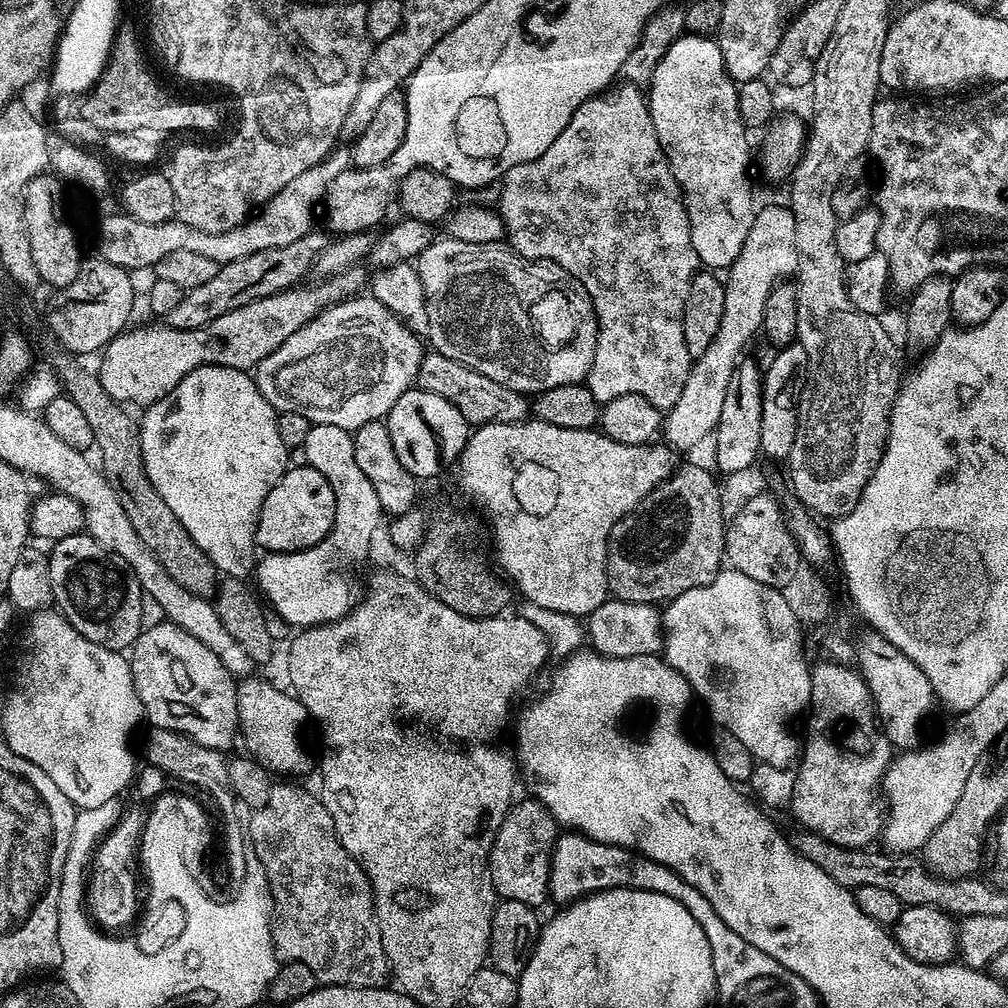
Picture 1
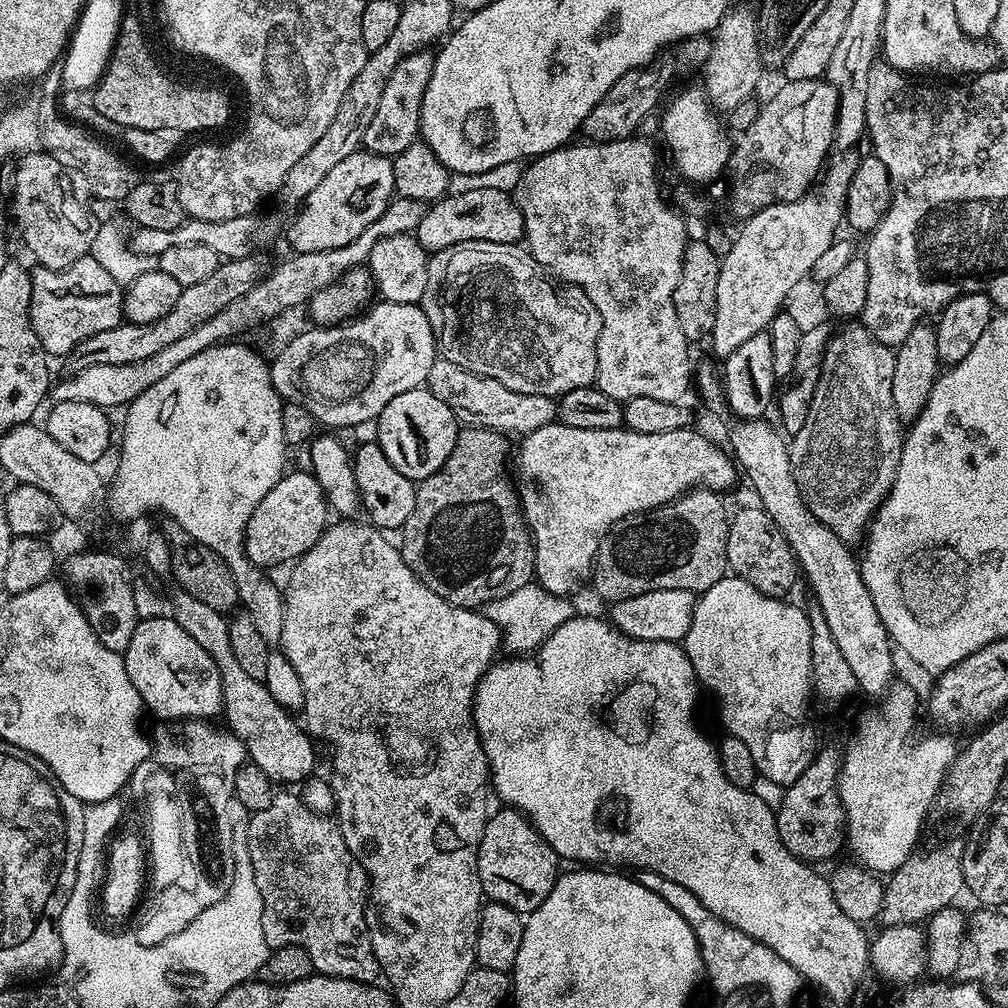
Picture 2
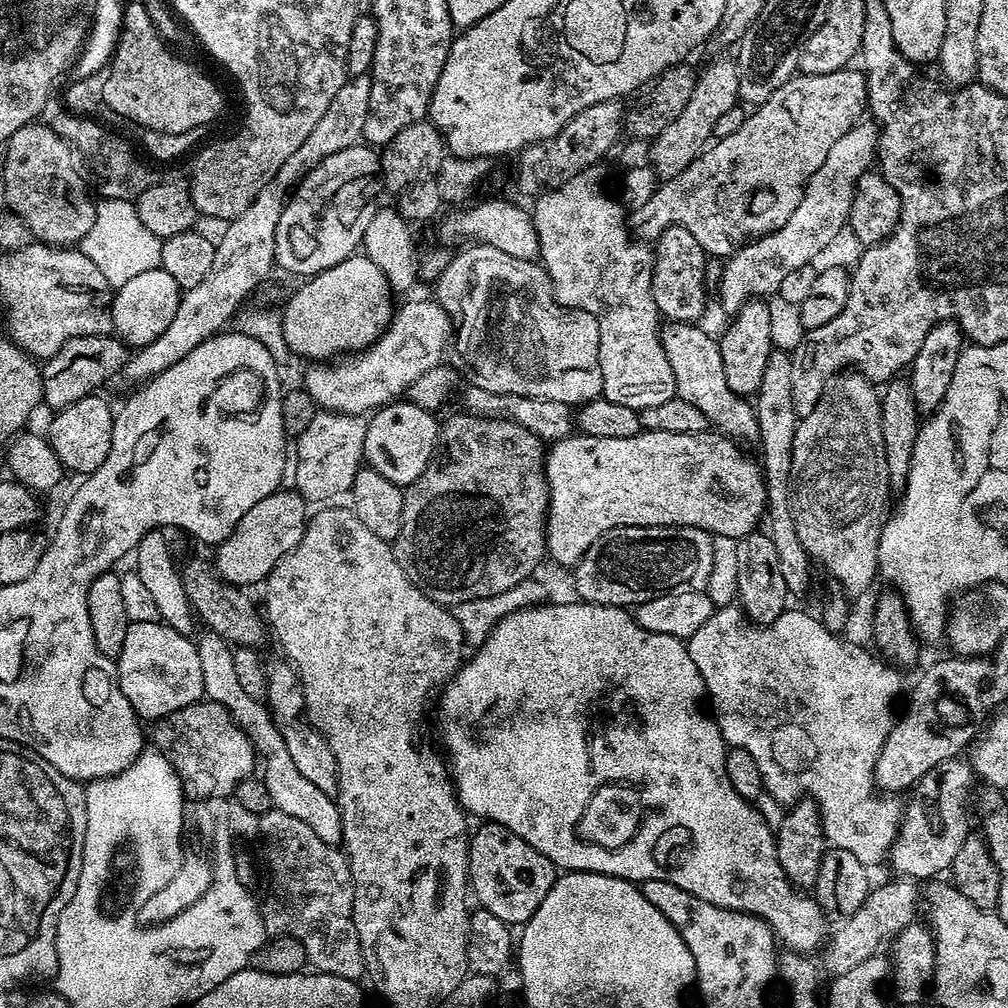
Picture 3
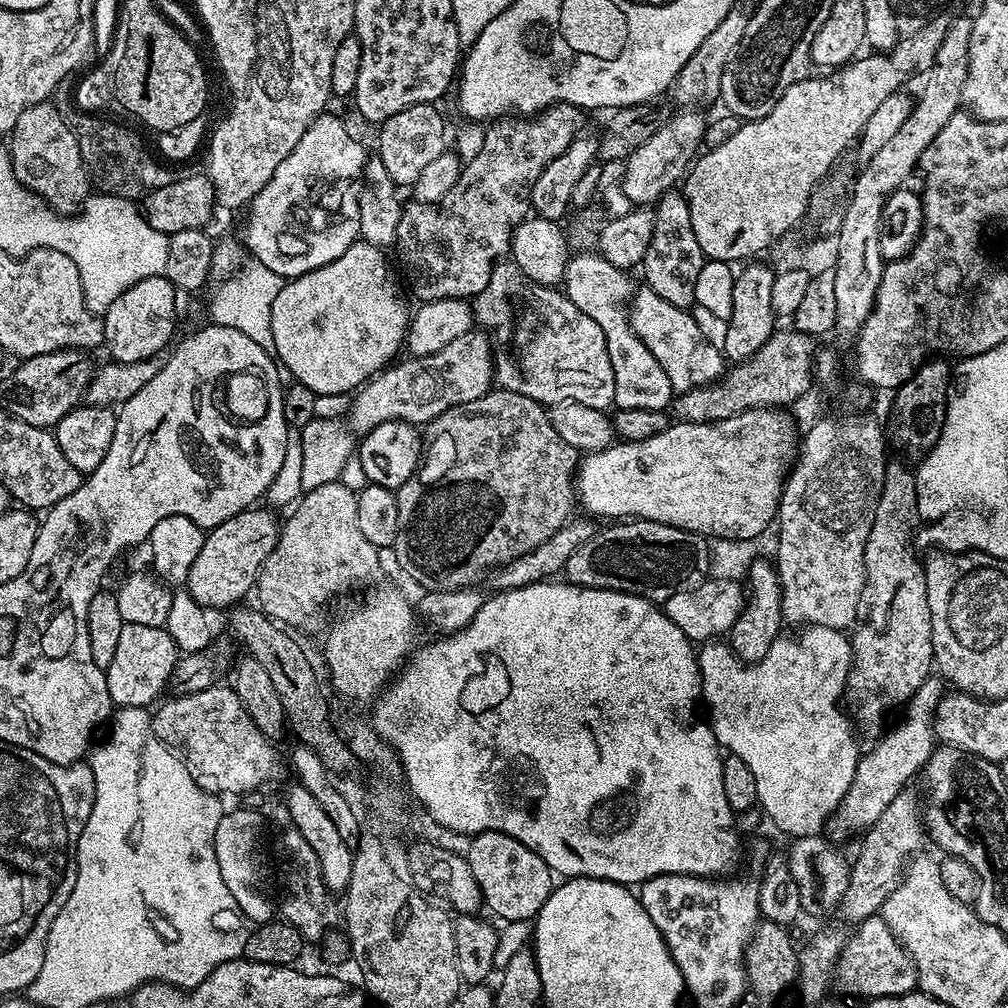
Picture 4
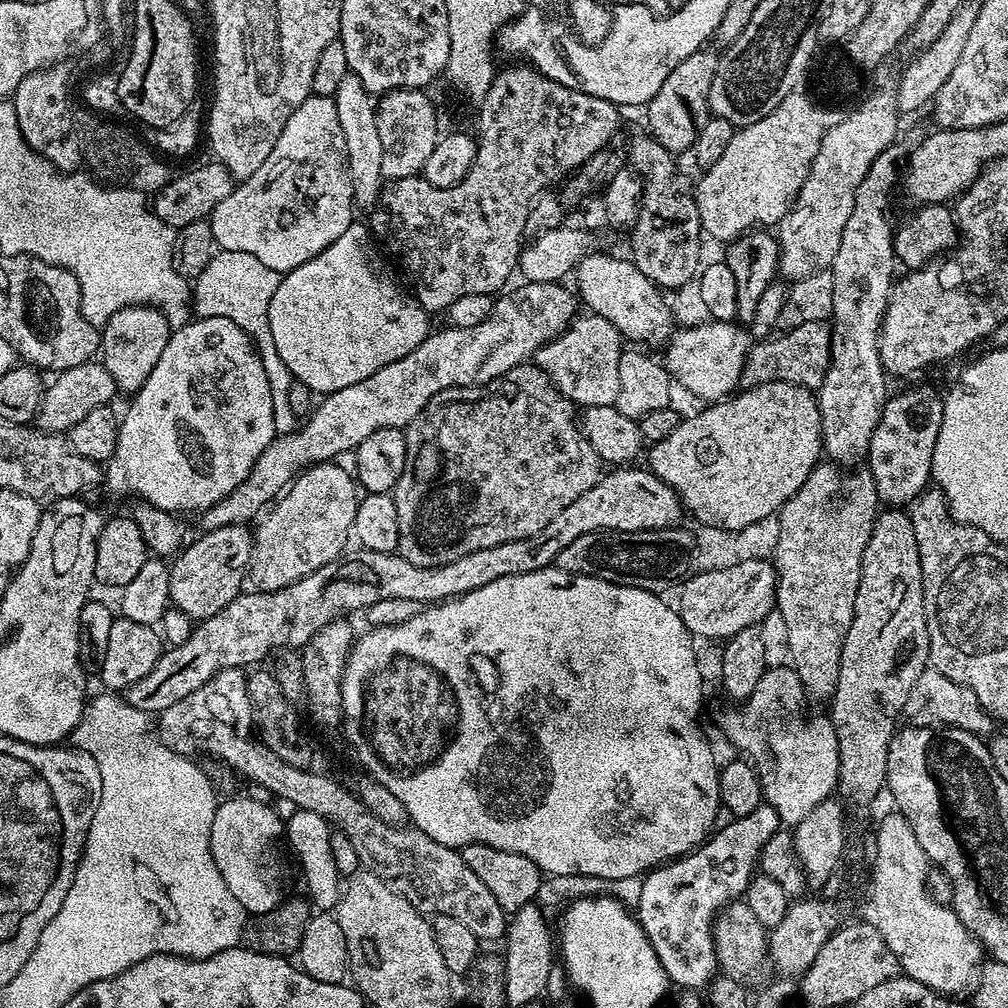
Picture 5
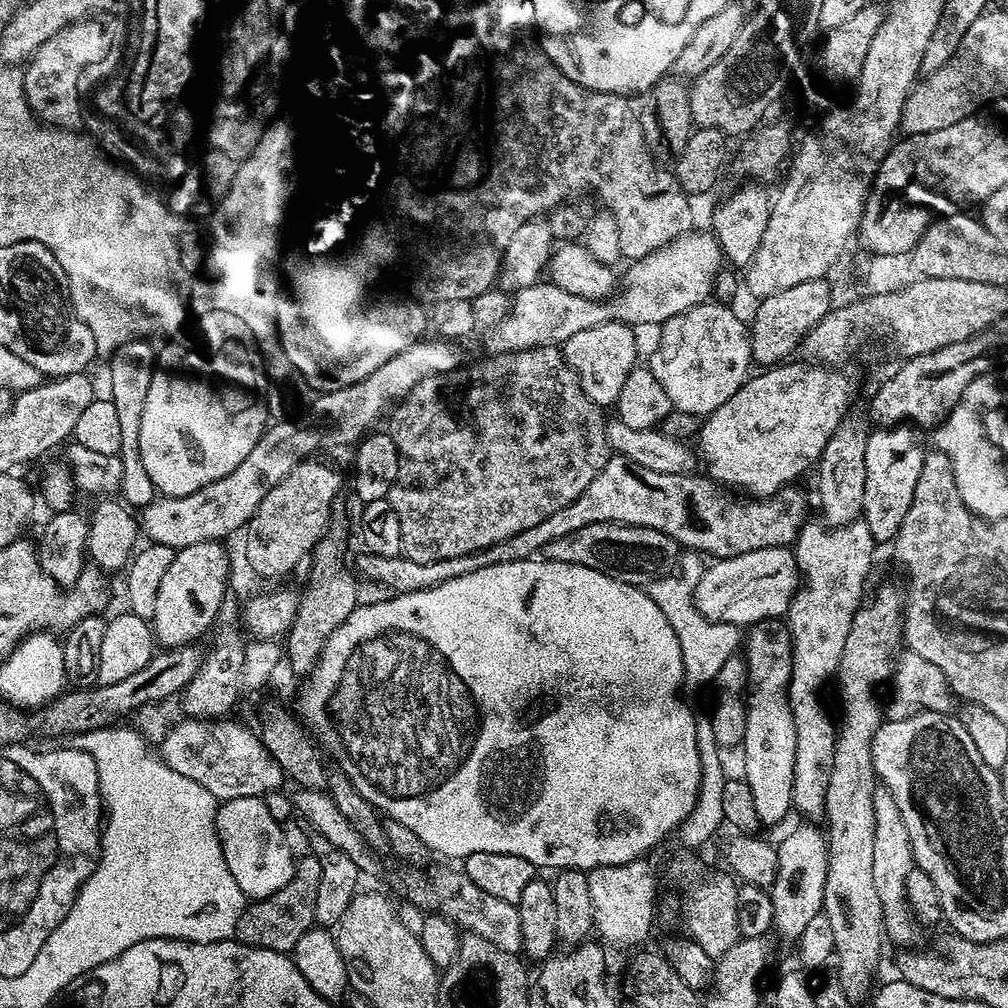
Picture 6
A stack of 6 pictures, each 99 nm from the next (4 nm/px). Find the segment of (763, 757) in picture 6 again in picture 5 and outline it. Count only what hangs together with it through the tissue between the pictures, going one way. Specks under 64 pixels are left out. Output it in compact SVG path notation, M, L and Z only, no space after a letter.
M761 802L758 810L749 816L737 816L717 827L701 847L692 849L687 856L669 860L651 869L643 877L642 894L634 906L634 915L640 921L646 938L650 938L650 946L654 946L654 954L662 970L675 987L677 984L677 989L704 990L712 983L718 972L712 924L733 900L743 897L752 877L757 875L760 855L766 842L770 842L770 838L774 838L774 834L781 831L781 828L776 811L767 802Z

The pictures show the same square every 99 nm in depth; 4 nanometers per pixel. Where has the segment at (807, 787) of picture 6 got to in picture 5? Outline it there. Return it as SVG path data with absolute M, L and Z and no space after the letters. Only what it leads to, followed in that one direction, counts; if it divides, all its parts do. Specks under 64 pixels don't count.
M821 462L812 469L802 486L784 503L778 515L781 534L774 555L776 569L776 607L784 623L788 639L790 666L804 683L804 695L809 701L831 701L838 682L838 666L842 642L854 618L854 598L862 570L862 554L870 542L872 524L882 501L876 493L876 479L867 470L845 470L832 462Z

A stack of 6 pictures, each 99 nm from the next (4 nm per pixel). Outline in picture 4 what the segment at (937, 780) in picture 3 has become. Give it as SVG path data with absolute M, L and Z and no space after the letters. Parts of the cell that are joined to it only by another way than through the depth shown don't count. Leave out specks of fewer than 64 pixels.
M915 787L903 788L882 810L881 817L877 818L863 833L860 844L860 853L856 860L851 861L852 874L846 886L846 894L842 894L842 902L838 909L838 916L845 920L848 926L862 923L866 918L877 915L883 909L886 898L890 896L903 879L903 871L907 862L921 853L927 843L927 833L922 815L921 797L916 797Z

